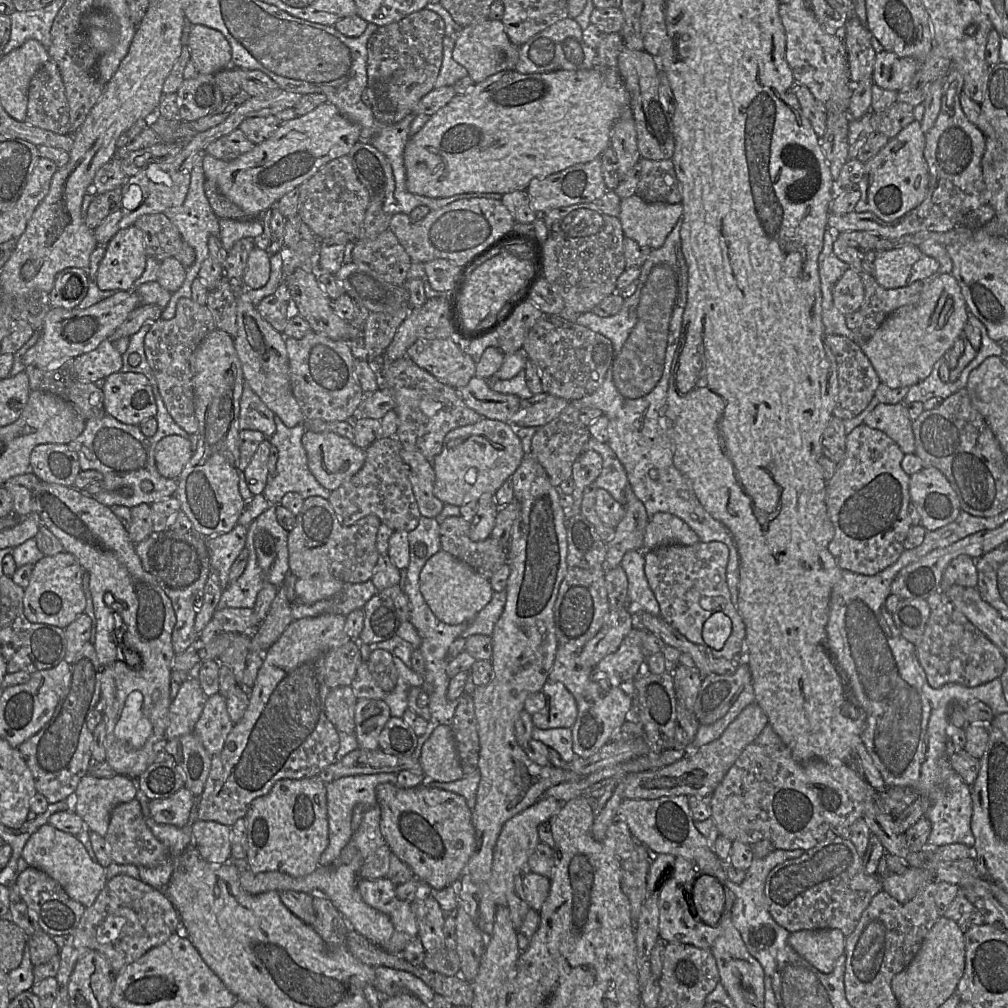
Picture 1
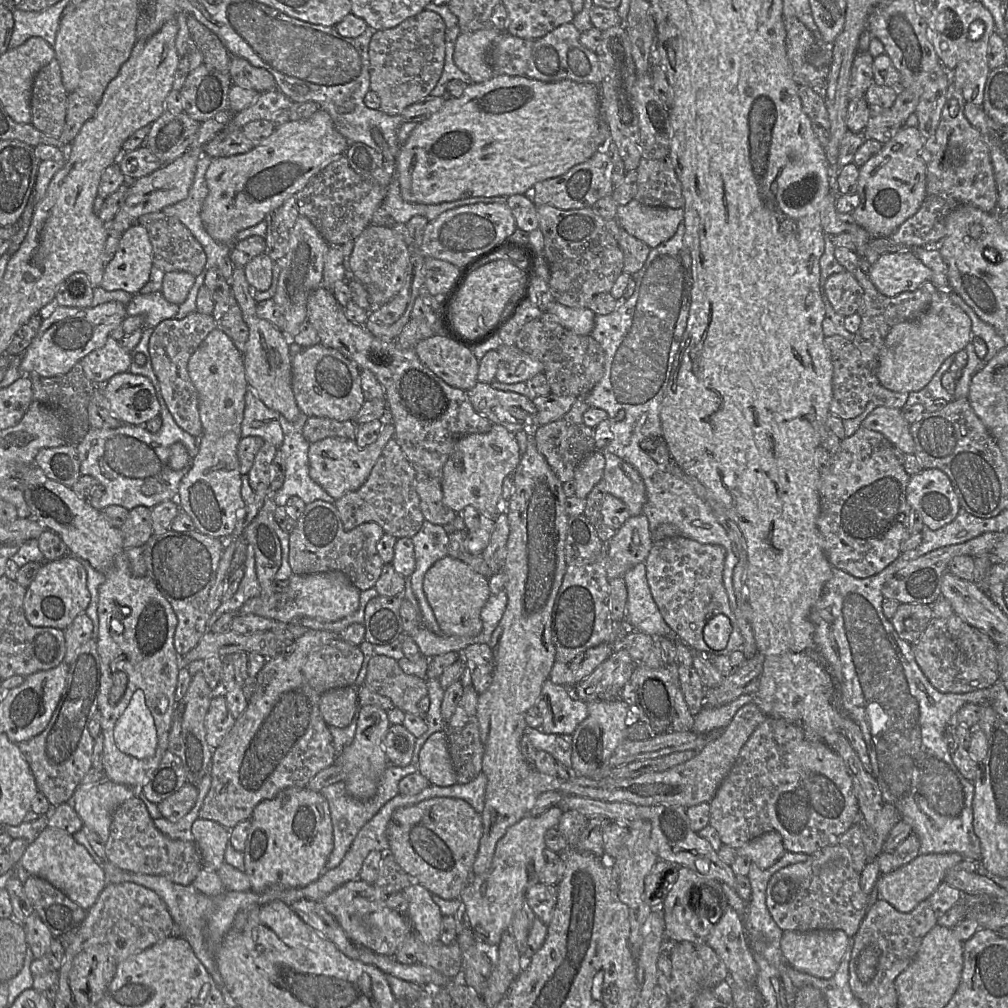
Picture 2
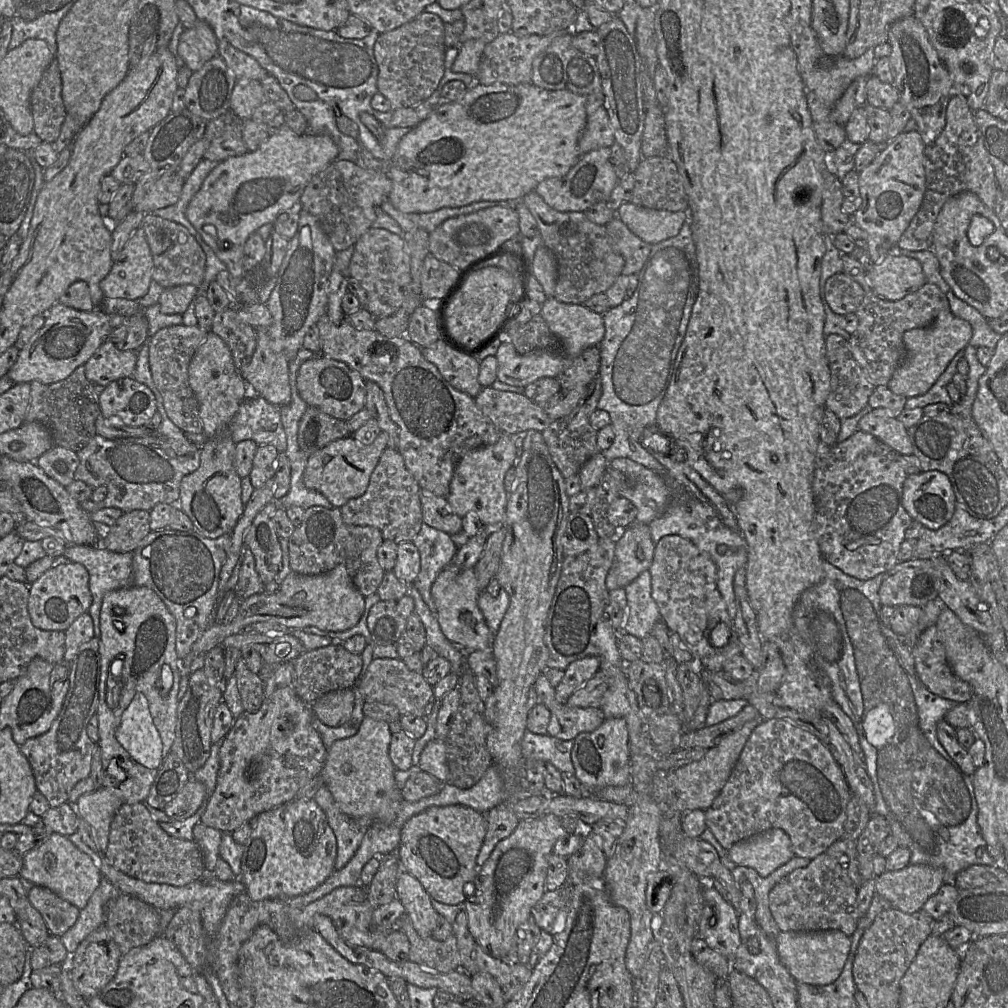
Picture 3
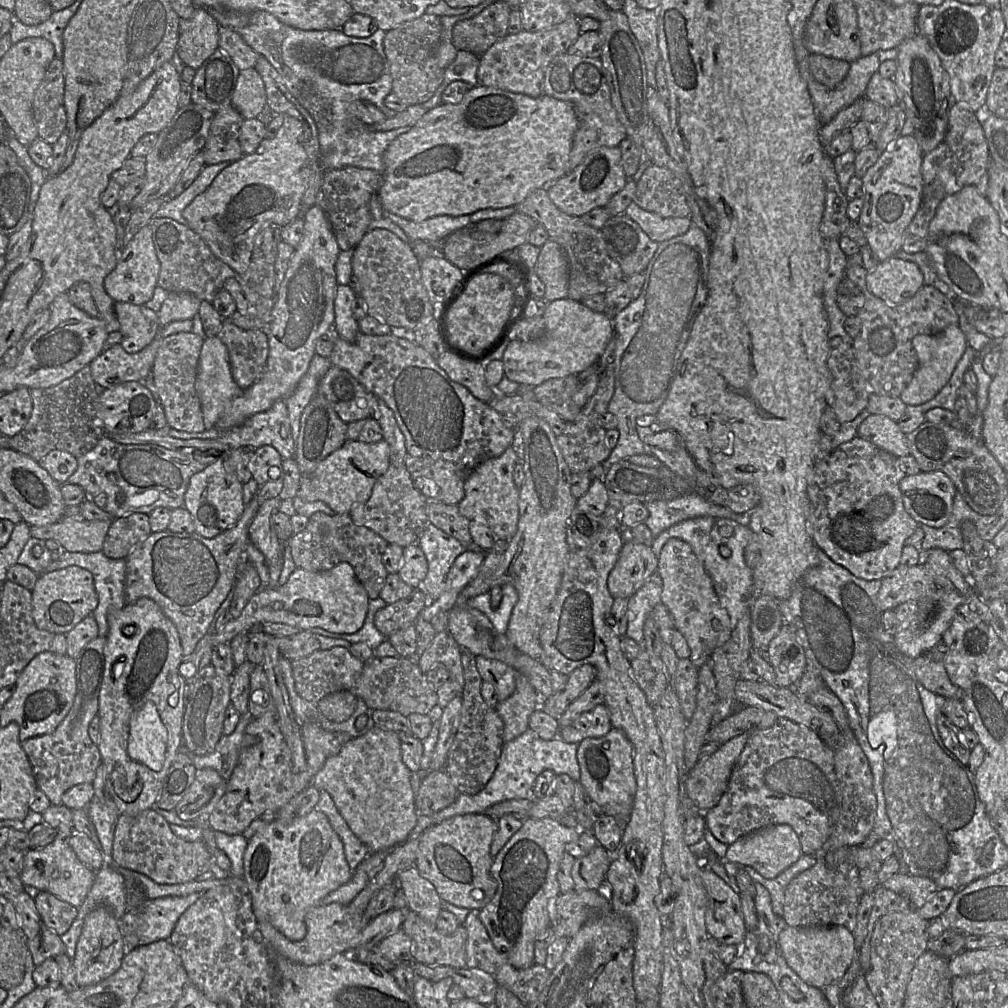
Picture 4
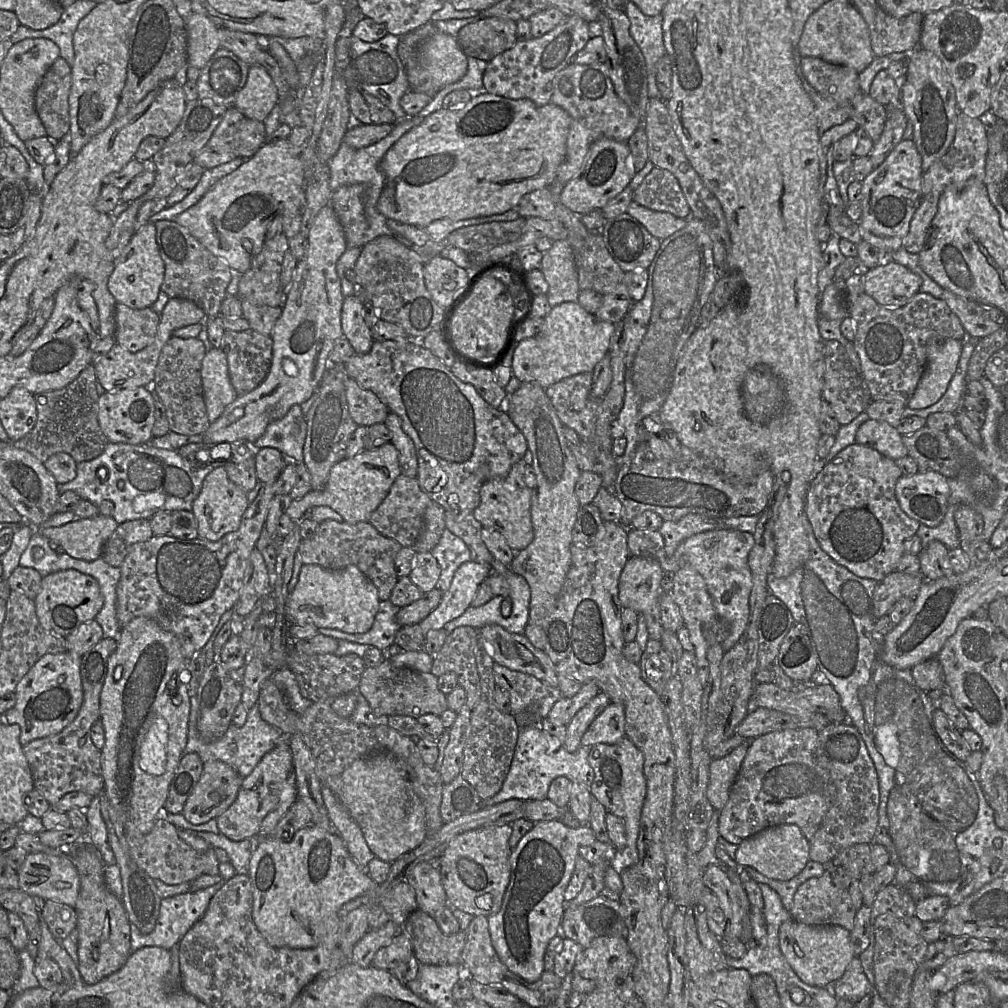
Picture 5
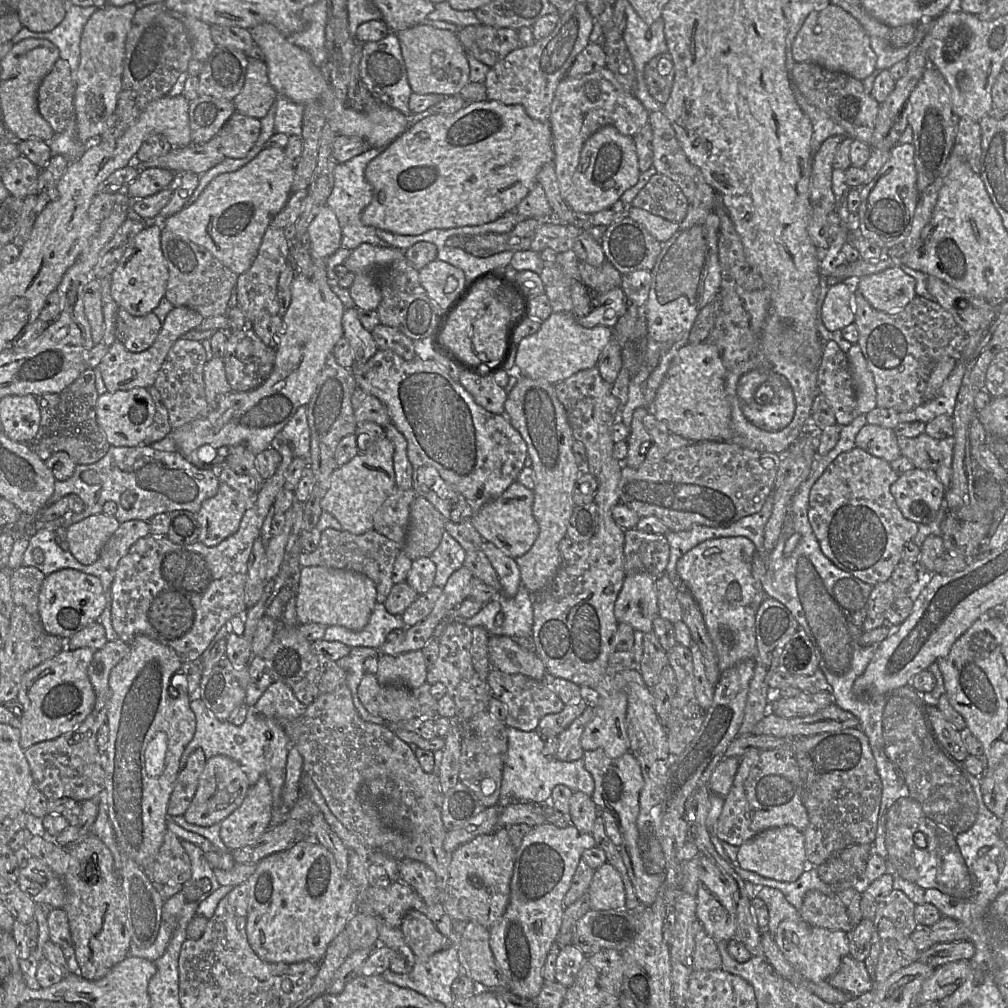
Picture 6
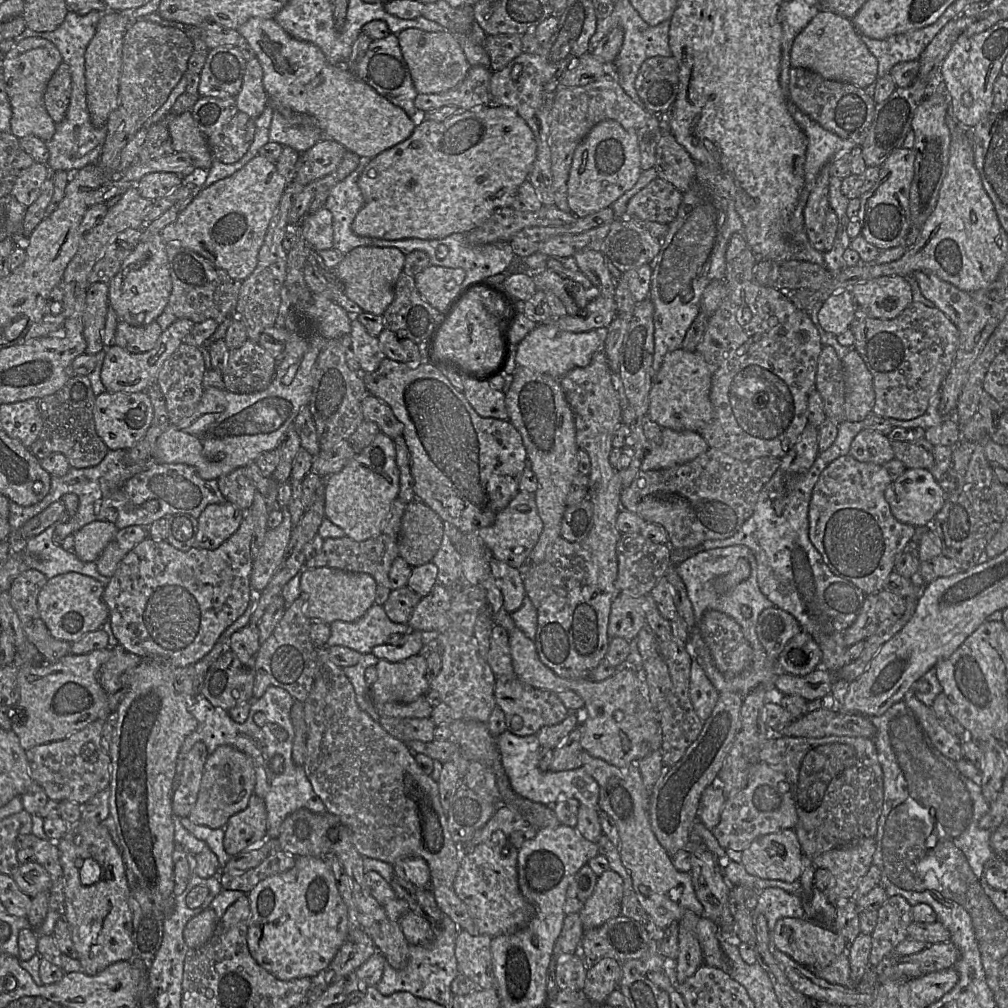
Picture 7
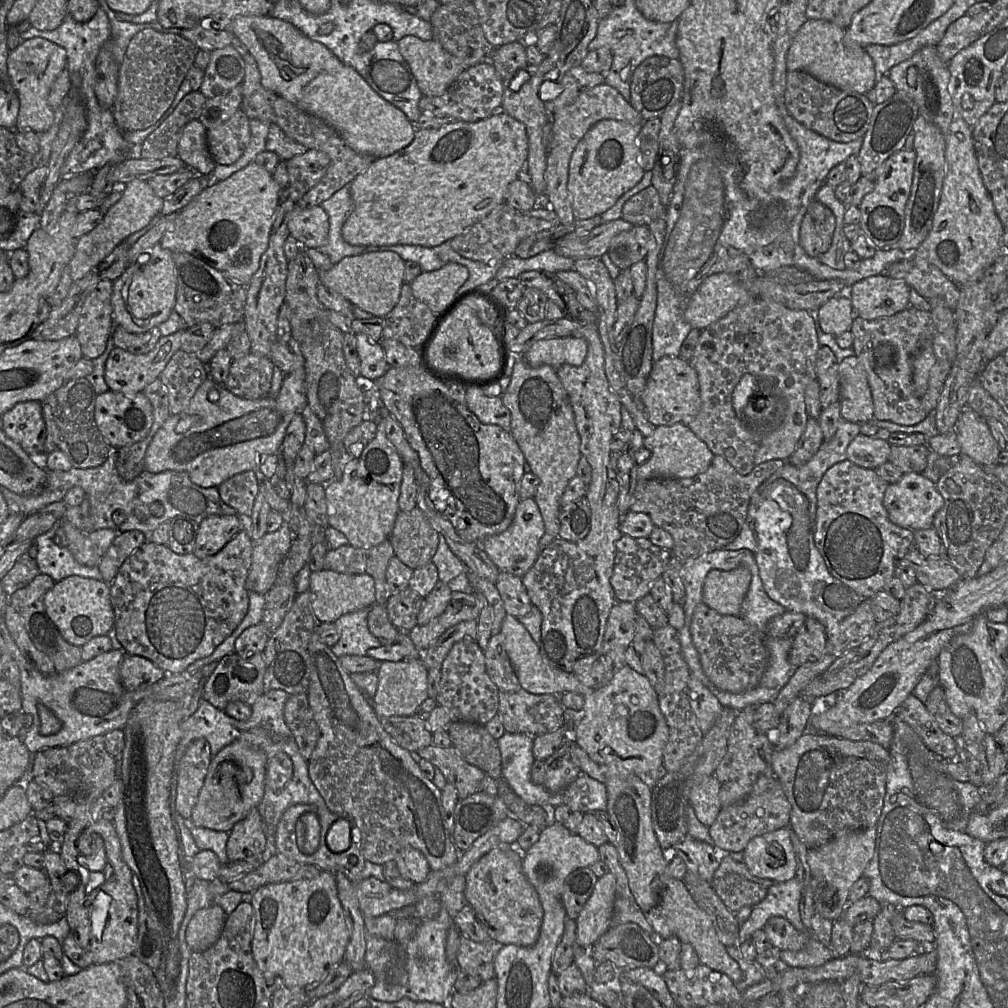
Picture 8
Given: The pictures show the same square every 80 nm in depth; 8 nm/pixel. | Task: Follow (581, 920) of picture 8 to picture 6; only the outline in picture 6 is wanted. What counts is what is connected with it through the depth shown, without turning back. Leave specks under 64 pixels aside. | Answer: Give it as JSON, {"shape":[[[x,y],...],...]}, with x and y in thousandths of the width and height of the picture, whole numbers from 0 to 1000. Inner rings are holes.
{"shape":[[[603,854],[589,864],[583,888],[587,903],[620,901],[621,887],[617,869]]]}

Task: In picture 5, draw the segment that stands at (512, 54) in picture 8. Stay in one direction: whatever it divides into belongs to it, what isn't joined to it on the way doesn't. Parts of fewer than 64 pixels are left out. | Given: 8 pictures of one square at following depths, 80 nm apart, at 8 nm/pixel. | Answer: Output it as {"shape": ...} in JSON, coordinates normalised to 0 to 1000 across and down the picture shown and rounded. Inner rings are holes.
{"shape":[[[476,17],[459,26],[453,40],[464,57],[485,62],[512,44],[513,24],[506,19]]]}

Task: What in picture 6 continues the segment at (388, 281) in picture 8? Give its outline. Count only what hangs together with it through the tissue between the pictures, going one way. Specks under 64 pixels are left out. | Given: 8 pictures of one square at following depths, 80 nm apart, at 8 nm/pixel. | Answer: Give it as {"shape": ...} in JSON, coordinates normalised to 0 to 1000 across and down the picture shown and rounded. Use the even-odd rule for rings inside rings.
{"shape":[[[359,241],[348,250],[340,263],[351,272],[346,291],[355,307],[374,308],[379,298],[376,270],[401,254],[402,249],[365,241]]]}

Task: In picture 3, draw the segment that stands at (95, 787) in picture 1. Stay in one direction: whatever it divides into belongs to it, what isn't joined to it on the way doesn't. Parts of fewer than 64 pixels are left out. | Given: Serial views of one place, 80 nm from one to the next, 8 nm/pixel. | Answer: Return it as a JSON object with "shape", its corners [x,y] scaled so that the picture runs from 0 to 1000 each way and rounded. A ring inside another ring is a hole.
{"shape":[[[105,781],[79,790],[73,798],[77,809],[92,820],[95,836],[102,848],[107,839],[110,816],[122,798],[123,796]]]}

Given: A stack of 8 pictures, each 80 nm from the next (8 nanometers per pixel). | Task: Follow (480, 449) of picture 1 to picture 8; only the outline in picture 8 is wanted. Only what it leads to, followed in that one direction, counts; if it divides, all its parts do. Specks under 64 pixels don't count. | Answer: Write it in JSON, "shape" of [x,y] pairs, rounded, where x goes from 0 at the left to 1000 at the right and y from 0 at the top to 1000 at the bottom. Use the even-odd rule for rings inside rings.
{"shape":[[[516,495],[510,515],[504,525],[494,531],[482,534],[478,542],[496,566],[518,573],[526,565],[537,549],[536,536],[540,529],[540,517],[531,495]]]}

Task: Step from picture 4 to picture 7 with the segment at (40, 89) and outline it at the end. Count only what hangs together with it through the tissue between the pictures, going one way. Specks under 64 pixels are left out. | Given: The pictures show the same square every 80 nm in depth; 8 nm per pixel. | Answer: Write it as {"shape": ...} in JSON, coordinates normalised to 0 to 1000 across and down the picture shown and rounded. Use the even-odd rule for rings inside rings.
{"shape":[[[62,62],[49,79],[45,93],[45,106],[55,123],[63,120],[70,97],[70,71]]]}

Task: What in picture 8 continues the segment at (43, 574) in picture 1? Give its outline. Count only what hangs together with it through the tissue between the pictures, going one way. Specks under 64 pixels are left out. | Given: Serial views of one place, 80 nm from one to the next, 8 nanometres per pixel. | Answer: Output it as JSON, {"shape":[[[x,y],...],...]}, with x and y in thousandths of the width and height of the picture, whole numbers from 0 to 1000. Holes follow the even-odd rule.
{"shape":[[[76,570],[58,577],[44,591],[48,612],[63,633],[75,641],[82,641],[95,631],[105,630],[113,621],[114,610],[109,592],[109,580],[103,576]]]}

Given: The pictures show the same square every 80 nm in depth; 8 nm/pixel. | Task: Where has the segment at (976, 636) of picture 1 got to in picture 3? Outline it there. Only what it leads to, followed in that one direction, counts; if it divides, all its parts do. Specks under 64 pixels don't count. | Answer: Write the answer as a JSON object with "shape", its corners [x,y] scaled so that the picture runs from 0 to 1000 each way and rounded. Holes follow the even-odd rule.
{"shape":[[[929,619],[914,628],[904,642],[904,649],[909,667],[923,687],[949,697],[962,694],[964,683],[945,668]]]}

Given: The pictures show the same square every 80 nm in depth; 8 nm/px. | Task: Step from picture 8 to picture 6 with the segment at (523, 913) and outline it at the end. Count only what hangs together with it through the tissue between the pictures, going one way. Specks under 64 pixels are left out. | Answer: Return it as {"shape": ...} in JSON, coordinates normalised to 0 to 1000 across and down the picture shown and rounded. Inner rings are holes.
{"shape":[[[503,820],[475,828],[447,846],[444,881],[465,914],[486,921],[500,908],[506,891],[511,848]]]}

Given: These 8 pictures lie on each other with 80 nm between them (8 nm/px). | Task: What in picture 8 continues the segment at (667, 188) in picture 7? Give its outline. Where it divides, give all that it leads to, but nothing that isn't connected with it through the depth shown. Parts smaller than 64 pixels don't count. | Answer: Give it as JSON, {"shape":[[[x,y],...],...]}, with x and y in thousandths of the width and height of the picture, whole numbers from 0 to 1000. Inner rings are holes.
{"shape":[[[645,184],[619,202],[616,216],[628,223],[643,224],[650,217],[660,215],[661,209],[652,188]]]}

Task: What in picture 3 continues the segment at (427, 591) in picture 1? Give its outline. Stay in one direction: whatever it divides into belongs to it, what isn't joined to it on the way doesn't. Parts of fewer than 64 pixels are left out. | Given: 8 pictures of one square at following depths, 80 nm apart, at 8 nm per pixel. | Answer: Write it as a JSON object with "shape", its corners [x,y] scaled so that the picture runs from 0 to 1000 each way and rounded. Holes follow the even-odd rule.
{"shape":[[[449,558],[436,568],[428,582],[434,614],[441,632],[461,646],[478,645],[489,648],[491,631],[486,627],[480,610],[474,602],[476,588],[470,564],[458,564]]]}

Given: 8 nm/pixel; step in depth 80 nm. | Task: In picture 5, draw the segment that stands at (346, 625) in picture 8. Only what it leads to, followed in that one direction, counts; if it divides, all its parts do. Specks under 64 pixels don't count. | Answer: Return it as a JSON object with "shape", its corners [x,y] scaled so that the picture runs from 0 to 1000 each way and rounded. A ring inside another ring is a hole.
{"shape":[[[386,595],[377,596],[368,623],[358,629],[346,629],[334,624],[317,623],[316,629],[335,635],[367,640],[382,646],[391,638],[393,627],[399,623],[393,616],[396,603]]]}

